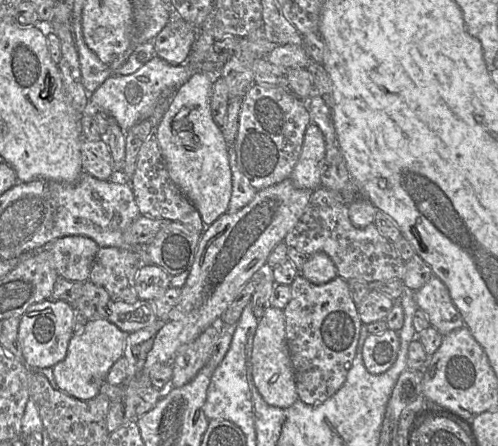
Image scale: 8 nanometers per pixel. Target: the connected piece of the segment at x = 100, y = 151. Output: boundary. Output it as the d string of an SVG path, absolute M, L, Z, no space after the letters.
M102 139L82 140L81 161L83 171L99 180L110 180L115 171L110 149Z

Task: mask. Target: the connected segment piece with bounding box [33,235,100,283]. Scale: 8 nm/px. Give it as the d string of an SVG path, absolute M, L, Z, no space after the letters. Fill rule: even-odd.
M79 235L66 236L33 251L47 251L60 278L74 282L89 281L93 260L99 250L94 240Z

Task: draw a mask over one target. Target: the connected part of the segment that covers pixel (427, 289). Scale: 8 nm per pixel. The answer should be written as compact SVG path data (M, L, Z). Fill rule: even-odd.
M435 275L419 290L414 292L417 308L422 309L430 322L443 335L465 325L455 306L448 288Z

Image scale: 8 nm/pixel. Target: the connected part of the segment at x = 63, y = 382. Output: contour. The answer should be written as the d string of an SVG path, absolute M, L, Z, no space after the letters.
M79 318L65 359L52 368L58 388L79 400L91 400L100 395L100 387L106 381L109 370L124 356L127 335L107 320L82 321Z

